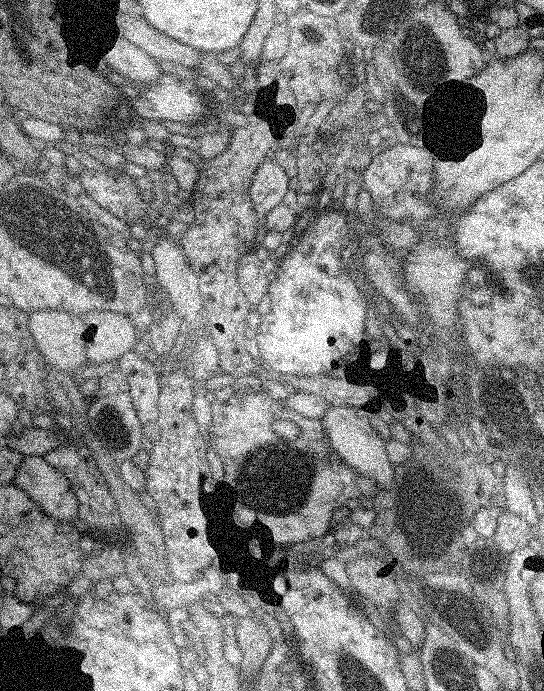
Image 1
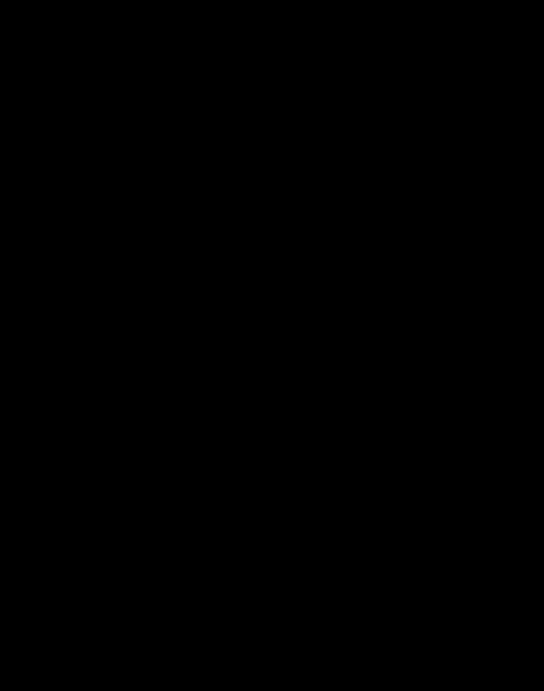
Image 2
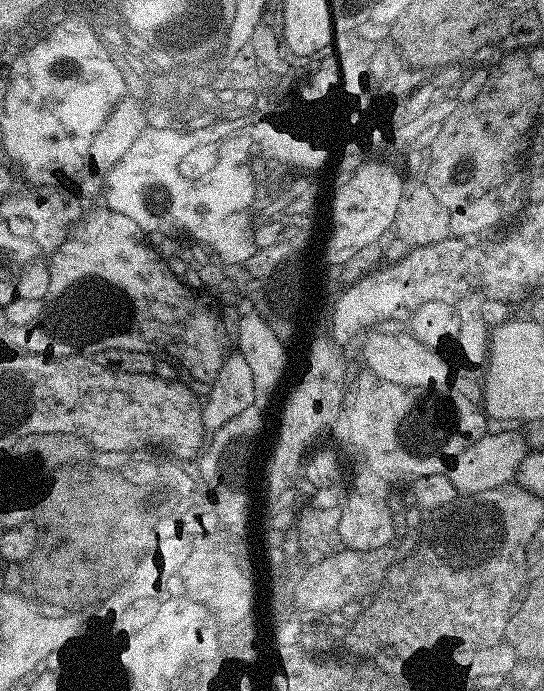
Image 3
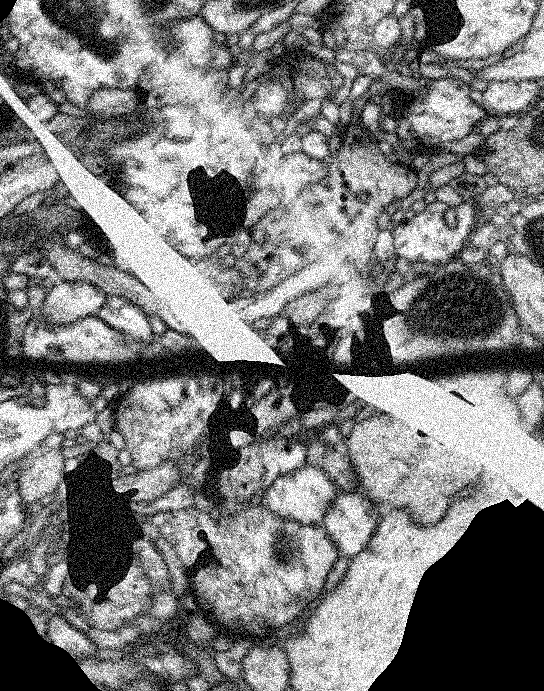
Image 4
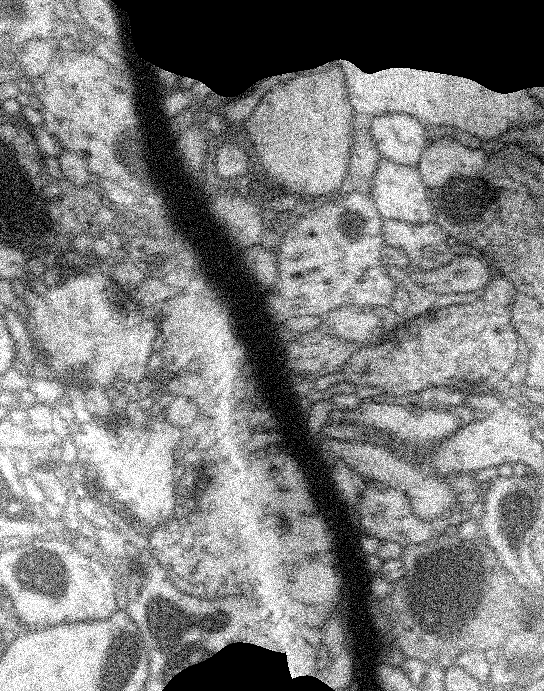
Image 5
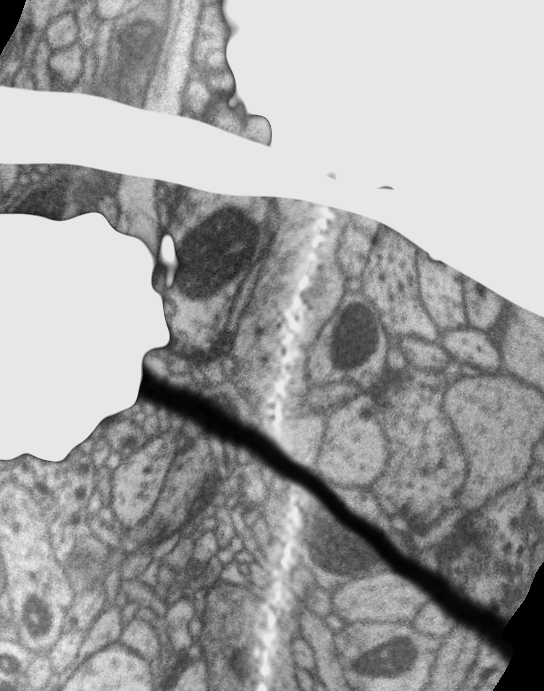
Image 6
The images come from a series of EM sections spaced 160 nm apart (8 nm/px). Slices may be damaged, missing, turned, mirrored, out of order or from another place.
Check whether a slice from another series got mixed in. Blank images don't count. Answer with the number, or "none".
none

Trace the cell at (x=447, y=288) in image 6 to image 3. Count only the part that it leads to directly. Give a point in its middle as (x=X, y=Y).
(x=491, y=461)

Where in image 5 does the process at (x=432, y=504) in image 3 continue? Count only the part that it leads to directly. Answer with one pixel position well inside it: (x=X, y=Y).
(x=427, y=244)

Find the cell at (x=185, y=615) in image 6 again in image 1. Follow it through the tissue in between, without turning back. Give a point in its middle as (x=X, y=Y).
(x=134, y=66)

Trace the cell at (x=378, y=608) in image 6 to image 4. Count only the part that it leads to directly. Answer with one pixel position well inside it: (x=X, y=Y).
(x=535, y=302)

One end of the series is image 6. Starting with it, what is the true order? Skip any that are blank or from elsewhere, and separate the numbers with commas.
6, 1, 4, 5, 3

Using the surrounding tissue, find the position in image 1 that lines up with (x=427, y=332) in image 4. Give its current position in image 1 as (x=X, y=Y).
(x=75, y=270)

